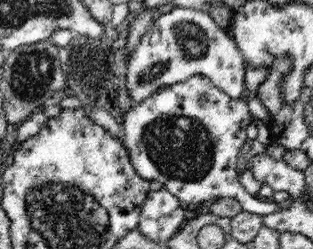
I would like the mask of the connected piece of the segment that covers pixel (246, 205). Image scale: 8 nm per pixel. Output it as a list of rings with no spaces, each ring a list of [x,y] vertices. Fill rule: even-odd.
[[[197,74],[188,78],[188,80],[176,84],[171,84],[170,86],[163,86],[153,92],[146,100],[143,100],[139,105],[134,105],[129,108],[123,116],[124,131],[122,132],[122,139],[124,140],[124,145],[127,147],[129,152],[129,159],[136,171],[138,176],[147,181],[158,180],[162,182],[163,188],[172,193],[176,198],[180,199],[180,202],[185,202],[187,204],[200,204],[200,202],[206,202],[206,200],[212,201],[213,199],[223,199],[231,198],[236,199],[242,205],[242,210],[252,213],[260,214],[262,216],[267,214],[272,214],[273,212],[280,212],[285,208],[286,204],[276,203],[274,201],[264,201],[259,199],[256,195],[252,196],[240,182],[240,176],[236,170],[236,163],[238,160],[238,155],[240,154],[240,149],[247,138],[247,128],[250,126],[250,123],[253,122],[253,116],[248,110],[248,105],[244,101],[244,97],[241,99],[235,99],[234,97],[228,96],[225,92],[222,92],[219,88],[216,88],[216,85],[208,78],[206,75]]]

